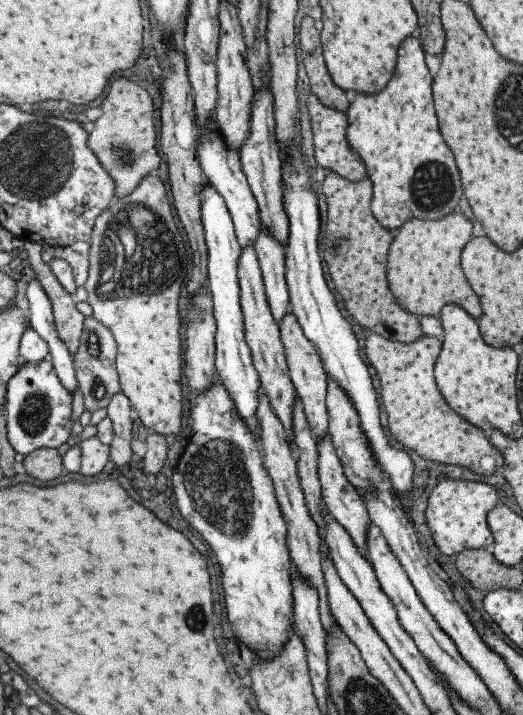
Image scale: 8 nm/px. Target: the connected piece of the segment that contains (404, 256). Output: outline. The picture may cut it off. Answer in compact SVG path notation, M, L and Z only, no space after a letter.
M447 216L438 221L419 221L416 218L409 219L399 230L393 233L393 239L389 243L386 254L386 283L395 302L409 314L416 317L439 316L440 310L448 304L461 306L473 319L481 316L481 308L477 302L477 296L469 288L469 283L461 272L459 254L465 243L471 238L471 222L467 222L463 216Z

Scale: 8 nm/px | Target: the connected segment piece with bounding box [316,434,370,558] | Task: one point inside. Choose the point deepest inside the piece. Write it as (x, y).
(342, 502)

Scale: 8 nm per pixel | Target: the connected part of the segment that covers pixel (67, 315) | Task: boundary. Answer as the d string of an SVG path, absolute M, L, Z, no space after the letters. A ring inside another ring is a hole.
M24 242L24 249L29 264L34 271L35 279L49 297L52 306L54 325L58 337L73 357L77 352L79 337L83 330L84 316L77 311L72 295L70 295L53 276L47 265L46 256L42 255L44 247L34 242Z

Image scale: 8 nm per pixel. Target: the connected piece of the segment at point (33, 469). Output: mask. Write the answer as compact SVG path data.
M41 447L26 454L22 464L29 476L49 482L61 474L62 456L57 453L57 449Z

